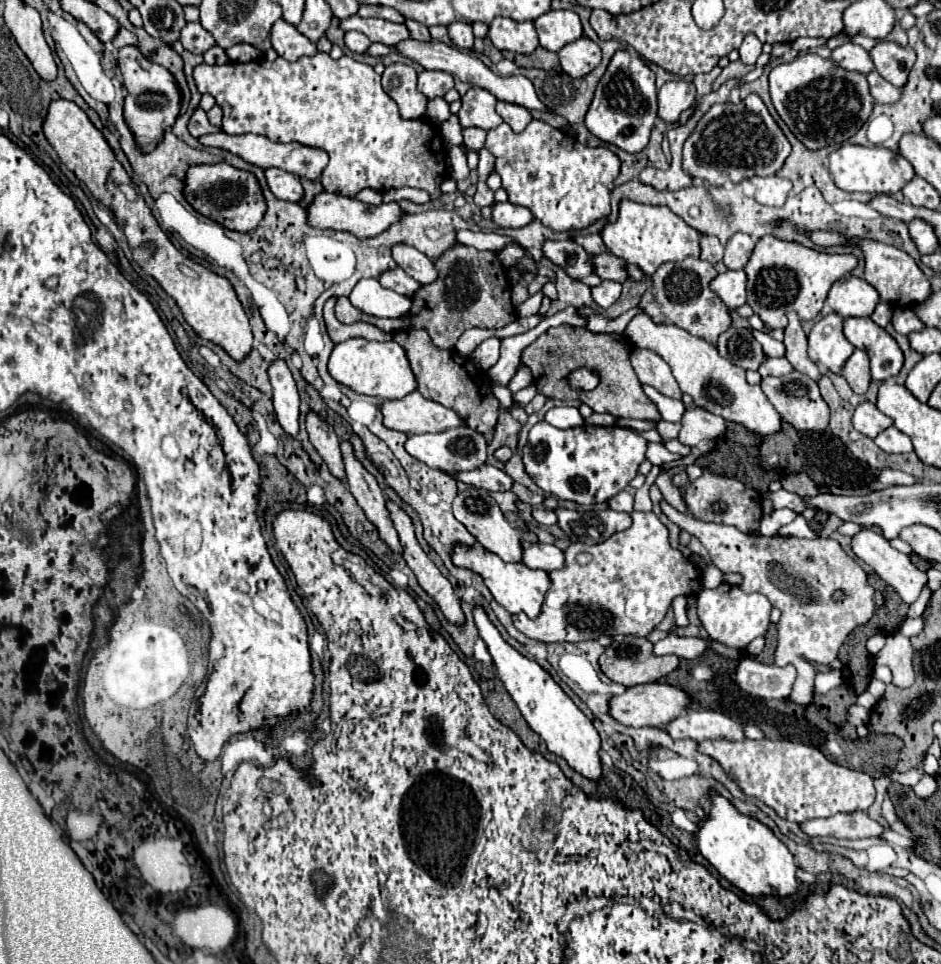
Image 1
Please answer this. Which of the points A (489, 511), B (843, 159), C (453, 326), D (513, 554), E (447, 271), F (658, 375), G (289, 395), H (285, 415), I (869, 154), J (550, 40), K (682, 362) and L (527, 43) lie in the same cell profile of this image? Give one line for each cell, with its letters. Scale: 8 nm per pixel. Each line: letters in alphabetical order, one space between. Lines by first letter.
A D
B I
C E
F
G H
J
K
L

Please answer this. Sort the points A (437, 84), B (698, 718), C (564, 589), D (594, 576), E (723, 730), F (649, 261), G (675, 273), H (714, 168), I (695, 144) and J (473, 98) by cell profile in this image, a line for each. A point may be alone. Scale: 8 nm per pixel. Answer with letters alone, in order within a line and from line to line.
A
B E
C D
F
G
H I
J

